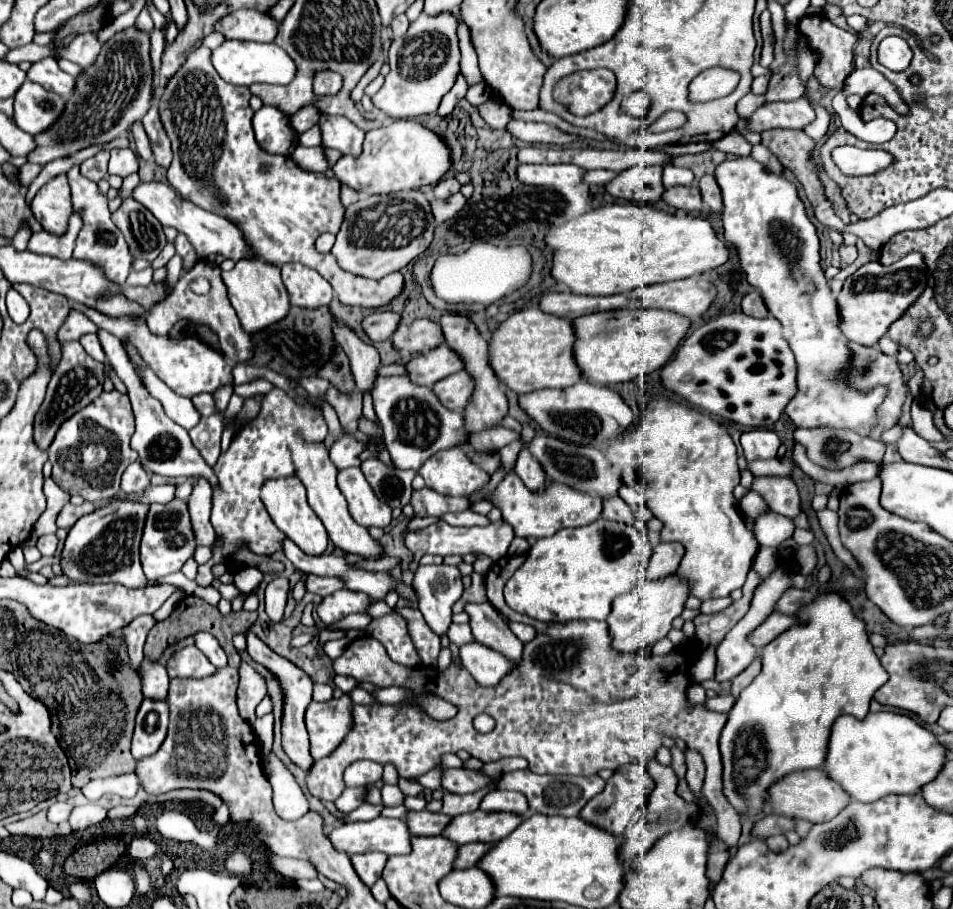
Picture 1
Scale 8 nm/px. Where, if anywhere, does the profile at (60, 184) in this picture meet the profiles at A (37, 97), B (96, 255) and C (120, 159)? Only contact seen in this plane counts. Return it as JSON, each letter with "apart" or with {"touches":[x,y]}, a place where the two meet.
{"A":"apart","B":{"touches":[70,192]},"C":"apart"}

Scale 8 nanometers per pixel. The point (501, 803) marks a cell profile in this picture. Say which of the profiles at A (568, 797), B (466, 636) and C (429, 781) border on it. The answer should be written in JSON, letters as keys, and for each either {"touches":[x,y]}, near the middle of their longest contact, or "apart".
{"A":{"touches":[518,792]},"B":"apart","C":"apart"}

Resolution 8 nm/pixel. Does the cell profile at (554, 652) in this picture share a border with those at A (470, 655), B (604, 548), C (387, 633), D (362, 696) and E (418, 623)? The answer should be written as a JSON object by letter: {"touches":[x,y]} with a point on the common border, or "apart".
{"A":{"touches":[480,685]},"B":{"touches":[535,618]},"C":{"touches":[389,655]},"D":{"touches":[365,705]},"E":{"touches":[429,666]}}

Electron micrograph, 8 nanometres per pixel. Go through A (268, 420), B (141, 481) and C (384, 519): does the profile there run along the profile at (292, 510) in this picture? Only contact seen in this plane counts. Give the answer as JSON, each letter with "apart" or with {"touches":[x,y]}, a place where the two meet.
{"A":{"touches":[266,507]},"B":"apart","C":"apart"}

